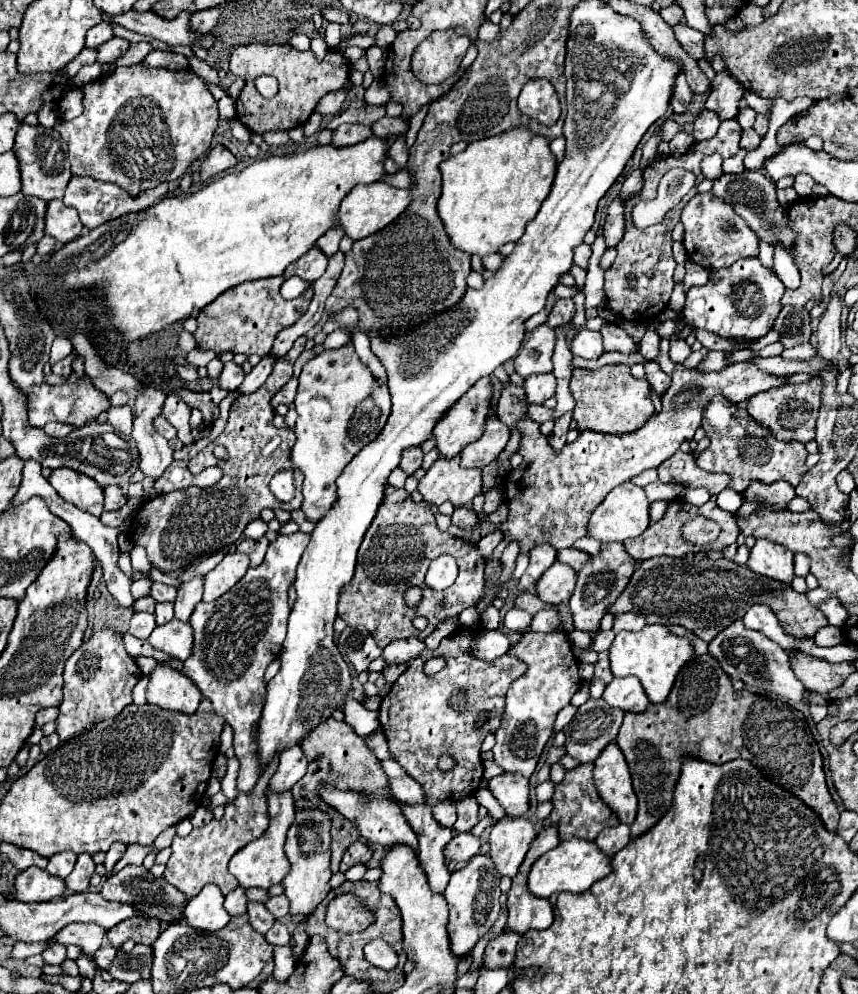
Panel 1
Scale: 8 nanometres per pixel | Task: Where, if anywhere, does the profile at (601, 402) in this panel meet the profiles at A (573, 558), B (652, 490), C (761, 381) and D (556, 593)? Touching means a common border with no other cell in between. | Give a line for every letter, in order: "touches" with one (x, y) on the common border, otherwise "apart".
A: apart
B: apart
C: touches (621, 433)
D: apart

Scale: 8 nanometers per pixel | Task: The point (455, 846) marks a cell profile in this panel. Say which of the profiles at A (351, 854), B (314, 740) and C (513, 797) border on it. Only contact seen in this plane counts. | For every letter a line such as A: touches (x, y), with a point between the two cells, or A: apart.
A: apart
B: apart
C: apart

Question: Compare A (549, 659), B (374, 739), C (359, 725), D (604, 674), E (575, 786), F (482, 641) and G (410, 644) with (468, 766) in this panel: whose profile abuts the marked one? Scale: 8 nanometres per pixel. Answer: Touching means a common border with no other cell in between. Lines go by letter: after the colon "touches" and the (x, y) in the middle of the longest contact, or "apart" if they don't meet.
A: touches (510, 684)
B: touches (387, 742)
C: touches (378, 720)
D: apart
E: apart
F: touches (477, 656)
G: touches (417, 655)

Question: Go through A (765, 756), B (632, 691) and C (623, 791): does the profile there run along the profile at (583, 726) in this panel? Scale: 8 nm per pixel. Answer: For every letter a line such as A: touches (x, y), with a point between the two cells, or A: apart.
A: touches (620, 726)
B: touches (611, 705)
C: touches (604, 749)

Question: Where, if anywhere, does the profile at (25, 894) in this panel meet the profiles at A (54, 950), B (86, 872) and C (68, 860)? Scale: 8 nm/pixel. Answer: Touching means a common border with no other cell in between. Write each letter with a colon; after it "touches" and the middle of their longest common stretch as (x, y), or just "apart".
A: apart
B: touches (65, 886)
C: touches (54, 875)

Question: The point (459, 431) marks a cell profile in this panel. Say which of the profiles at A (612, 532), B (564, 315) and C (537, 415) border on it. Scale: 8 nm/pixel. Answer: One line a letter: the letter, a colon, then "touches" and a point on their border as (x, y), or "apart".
A: apart
B: apart
C: apart

